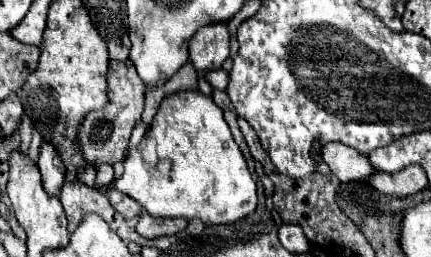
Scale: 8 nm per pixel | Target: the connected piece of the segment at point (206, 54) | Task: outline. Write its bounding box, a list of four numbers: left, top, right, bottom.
[190,22,230,70]

